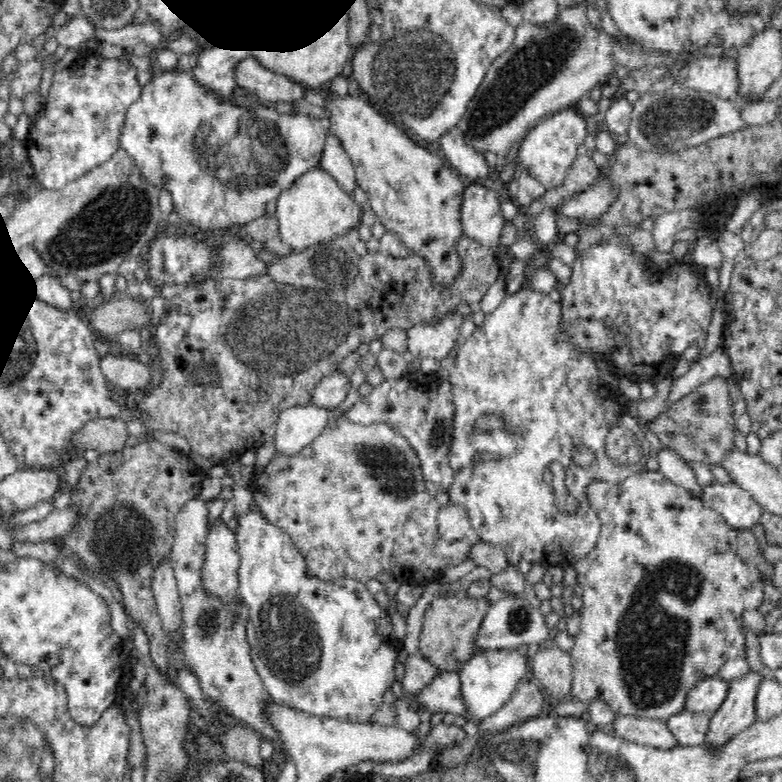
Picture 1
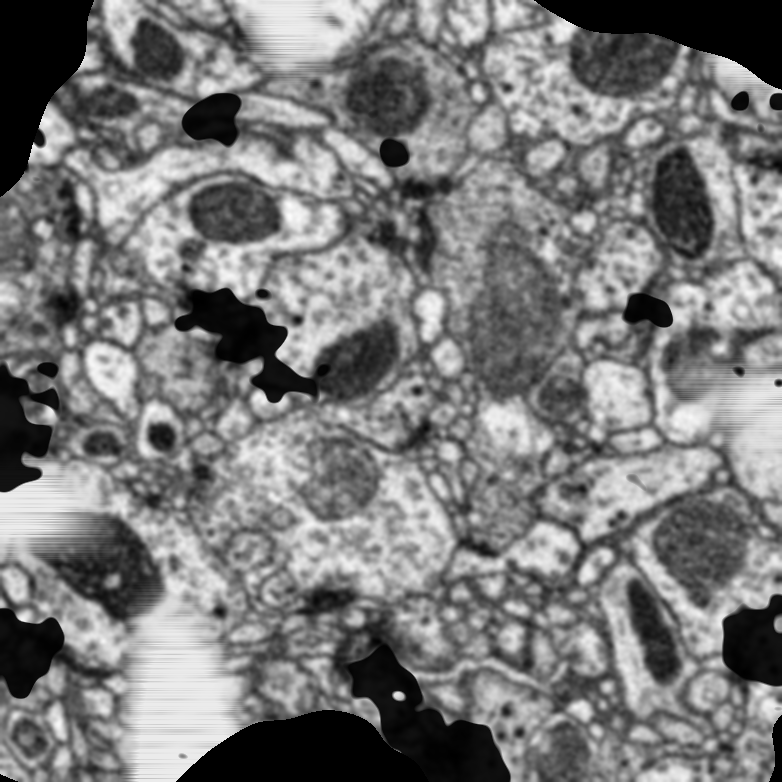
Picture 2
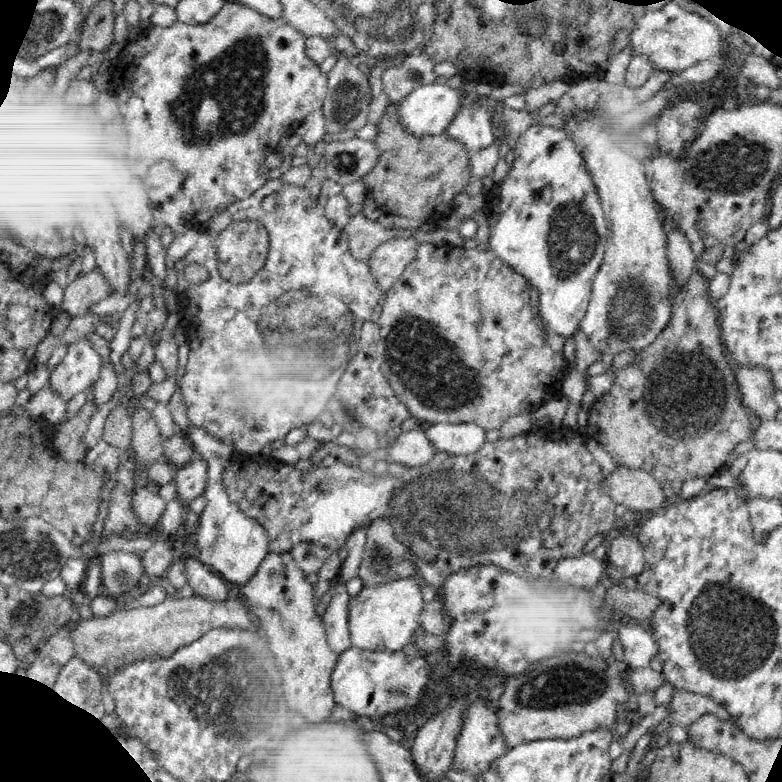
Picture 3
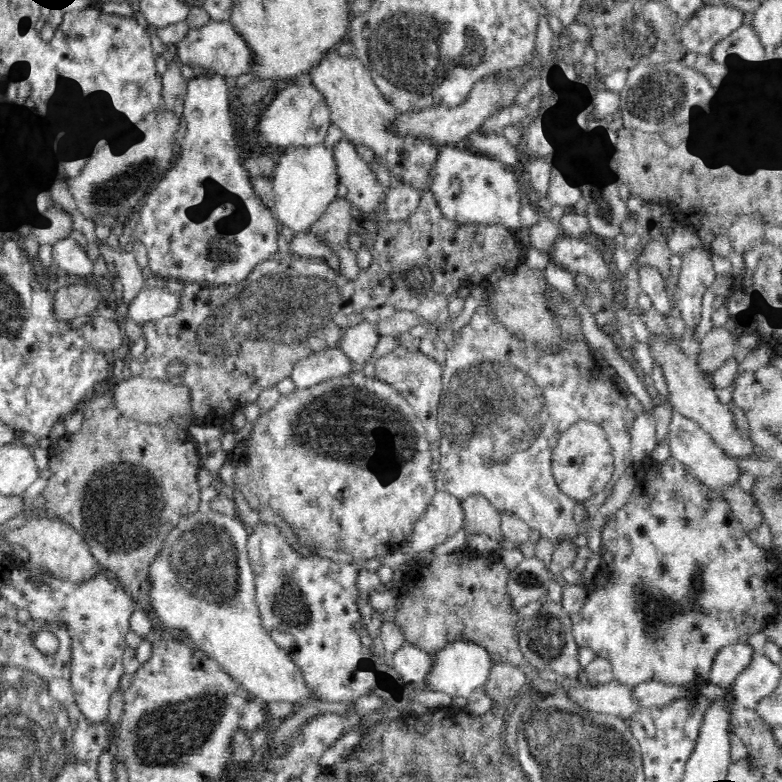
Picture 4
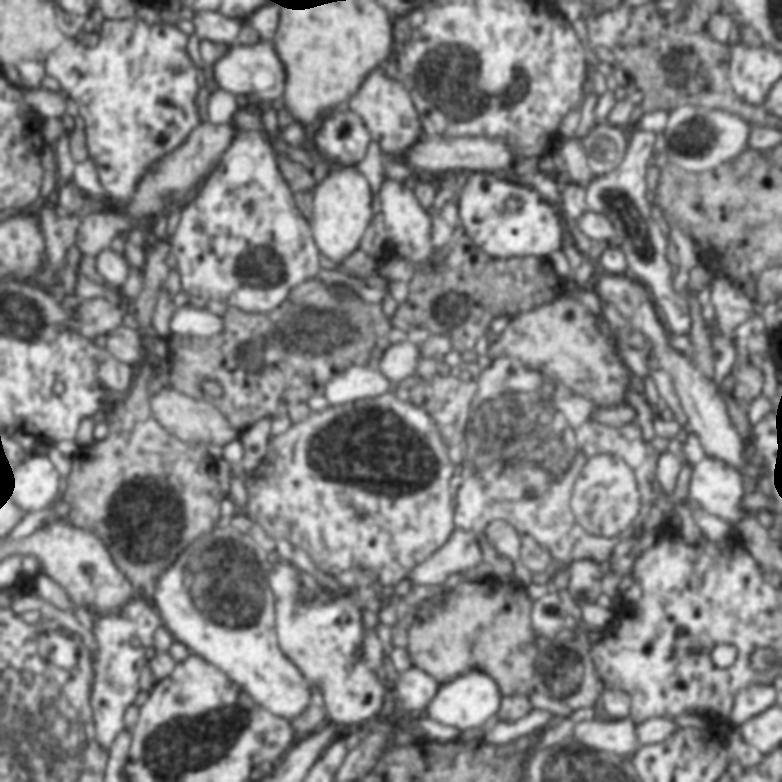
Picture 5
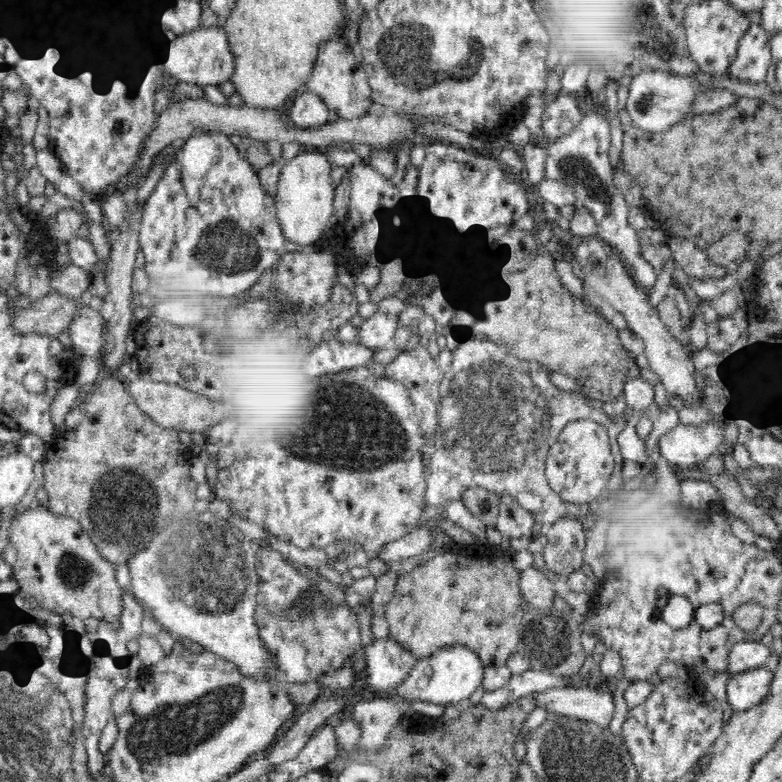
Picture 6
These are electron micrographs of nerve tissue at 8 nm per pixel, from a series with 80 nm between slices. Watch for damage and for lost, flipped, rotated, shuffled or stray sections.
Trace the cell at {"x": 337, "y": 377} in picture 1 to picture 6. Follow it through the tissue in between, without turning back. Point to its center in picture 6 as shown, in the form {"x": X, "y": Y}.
{"x": 379, "y": 329}

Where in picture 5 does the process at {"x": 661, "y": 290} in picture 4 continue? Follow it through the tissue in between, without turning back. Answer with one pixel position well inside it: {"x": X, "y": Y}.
{"x": 622, "y": 196}

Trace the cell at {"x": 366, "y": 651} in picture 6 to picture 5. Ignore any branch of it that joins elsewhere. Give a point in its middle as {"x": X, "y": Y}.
{"x": 415, "y": 689}

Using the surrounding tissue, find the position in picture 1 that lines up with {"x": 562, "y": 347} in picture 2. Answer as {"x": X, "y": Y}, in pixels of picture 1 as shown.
{"x": 285, "y": 282}

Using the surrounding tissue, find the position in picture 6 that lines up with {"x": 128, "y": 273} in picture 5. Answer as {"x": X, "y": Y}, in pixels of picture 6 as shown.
{"x": 94, "y": 261}

